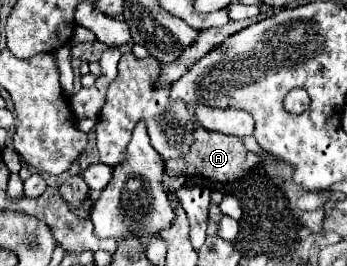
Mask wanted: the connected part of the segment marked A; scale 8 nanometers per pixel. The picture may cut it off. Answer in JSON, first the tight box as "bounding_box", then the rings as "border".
{"bounding_box":[165,127,249,183],"border":[[[201,127],[195,131],[195,135],[197,135],[195,143],[193,143],[191,151],[185,155],[185,159],[179,159],[179,161],[173,159],[173,161],[165,163],[165,173],[169,177],[181,177],[181,175],[195,177],[195,175],[201,175],[201,177],[211,179],[215,183],[231,183],[231,181],[241,179],[249,171],[249,167],[245,163],[247,149],[245,149],[245,145],[239,137],[205,131]]]}

